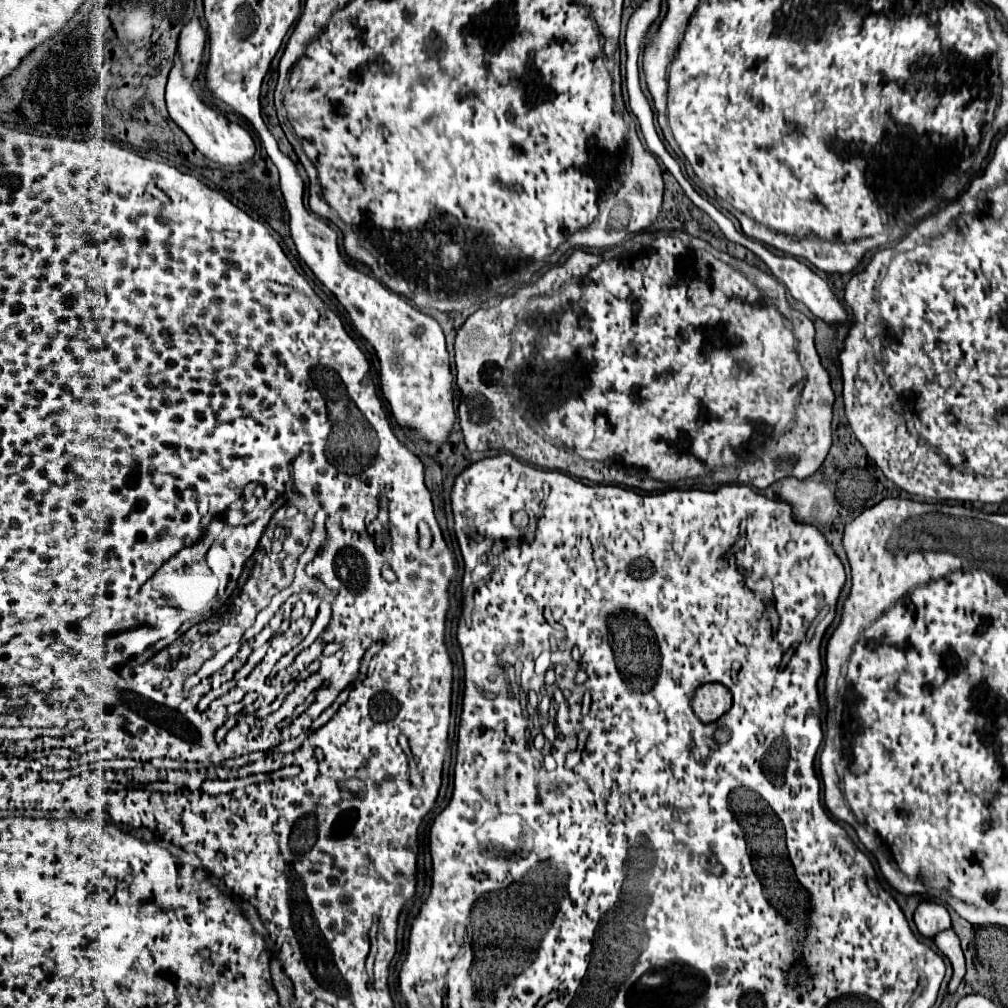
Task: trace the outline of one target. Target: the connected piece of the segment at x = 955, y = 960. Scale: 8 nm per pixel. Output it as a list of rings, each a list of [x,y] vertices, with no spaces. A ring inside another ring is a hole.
[[[953,929],[941,931],[935,937],[935,945],[953,965],[953,979],[949,983],[949,993],[955,993],[963,975],[965,975],[965,957],[963,957],[963,951],[961,951],[961,945],[959,945],[959,937],[955,935]]]

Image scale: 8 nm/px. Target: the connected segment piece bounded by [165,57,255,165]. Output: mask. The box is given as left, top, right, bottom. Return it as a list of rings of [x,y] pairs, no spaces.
[[[175,57],[173,69],[169,73],[165,101],[167,101],[167,109],[169,109],[171,119],[185,131],[185,135],[191,139],[195,149],[199,149],[207,159],[211,159],[211,161],[215,161],[219,165],[239,165],[239,163],[249,161],[255,155],[255,143],[253,143],[251,135],[243,127],[227,121],[221,113],[217,113],[211,107],[207,107],[197,97],[197,93],[193,91],[191,83],[185,81],[185,77],[181,73],[179,57]]]

